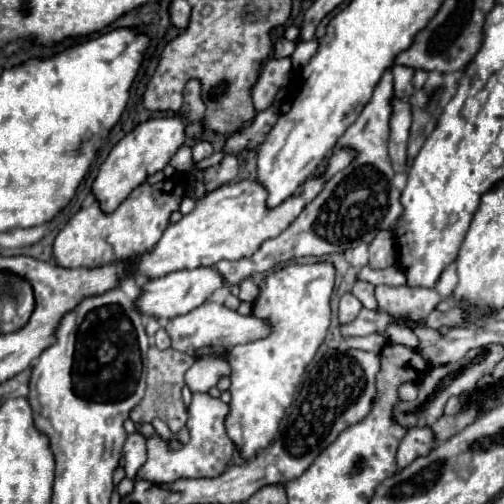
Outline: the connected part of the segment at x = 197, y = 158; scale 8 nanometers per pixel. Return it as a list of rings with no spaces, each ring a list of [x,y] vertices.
[[[201,140],[201,142],[197,142],[193,146],[193,162],[201,162],[201,160],[209,158],[211,154],[213,154],[213,146],[209,142],[205,142],[205,140]]]

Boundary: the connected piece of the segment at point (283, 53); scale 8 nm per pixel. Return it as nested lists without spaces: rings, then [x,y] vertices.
[[[287,38],[275,40],[275,58],[289,58],[295,50],[295,42],[289,42]]]

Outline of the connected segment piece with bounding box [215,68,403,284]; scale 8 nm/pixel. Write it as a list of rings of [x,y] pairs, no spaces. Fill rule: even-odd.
[[[389,68],[381,76],[369,104],[363,108],[357,122],[349,126],[349,130],[337,142],[337,146],[355,148],[357,158],[325,184],[325,190],[321,190],[321,194],[317,194],[317,198],[309,202],[309,206],[305,206],[305,210],[287,230],[283,230],[277,238],[265,240],[253,256],[233,262],[229,260],[217,262],[215,268],[223,274],[225,284],[239,284],[253,272],[267,272],[273,266],[283,264],[297,256],[323,256],[331,252],[345,252],[363,242],[369,244],[381,230],[395,232],[397,222],[403,214],[403,206],[401,206],[401,192],[393,186],[395,172],[391,168],[391,160],[387,154],[391,98],[393,98],[393,74]]]

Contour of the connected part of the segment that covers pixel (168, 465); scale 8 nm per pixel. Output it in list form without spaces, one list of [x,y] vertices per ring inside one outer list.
[[[193,394],[193,400],[189,404],[189,420],[187,428],[191,432],[191,440],[177,452],[171,452],[167,448],[167,442],[161,440],[159,436],[147,440],[147,462],[139,470],[139,478],[157,482],[157,484],[173,484],[181,478],[215,478],[219,476],[233,452],[235,444],[225,432],[225,418],[229,416],[229,406],[221,402],[219,398],[211,398],[209,394]]]

